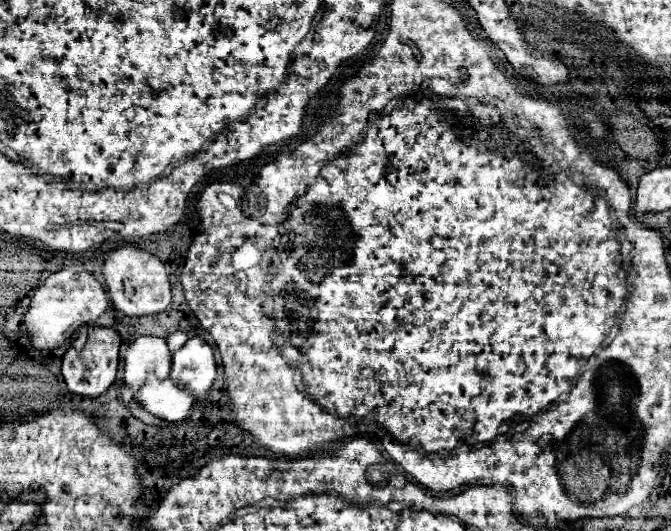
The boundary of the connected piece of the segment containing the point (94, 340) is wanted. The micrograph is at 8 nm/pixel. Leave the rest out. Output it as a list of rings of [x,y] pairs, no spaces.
[[[90,327],[88,339],[82,349],[70,347],[62,357],[62,375],[68,385],[68,391],[86,395],[86,397],[98,397],[102,395],[116,379],[116,367],[118,367],[118,349],[120,349],[120,335],[118,331],[110,327]]]

